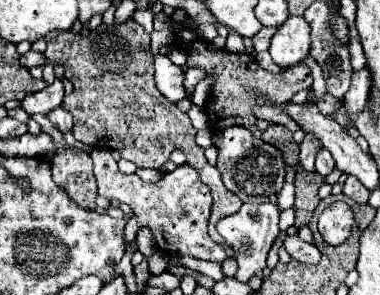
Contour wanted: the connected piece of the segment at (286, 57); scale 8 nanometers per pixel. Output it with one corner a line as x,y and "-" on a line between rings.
290,16
272,36
268,52
280,68
296,66
310,52
308,22
302,16

